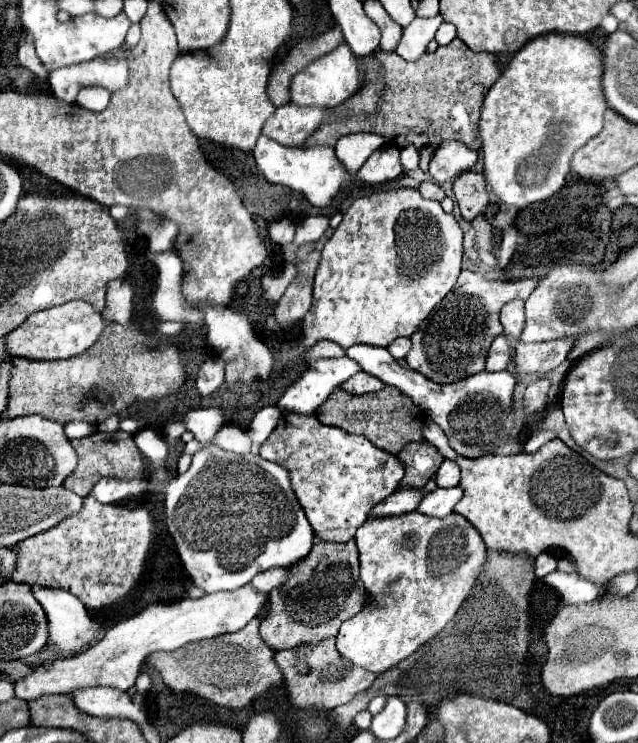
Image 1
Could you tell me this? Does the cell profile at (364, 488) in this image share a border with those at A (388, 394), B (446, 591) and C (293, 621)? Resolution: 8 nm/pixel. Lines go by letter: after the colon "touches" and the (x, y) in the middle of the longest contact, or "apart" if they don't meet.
A: touches (355, 434)
B: touches (358, 528)
C: touches (334, 541)

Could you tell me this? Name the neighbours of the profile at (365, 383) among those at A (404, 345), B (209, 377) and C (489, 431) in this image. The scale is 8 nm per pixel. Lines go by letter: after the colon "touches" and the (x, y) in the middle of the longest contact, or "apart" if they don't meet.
A: apart
B: apart
C: touches (373, 376)

